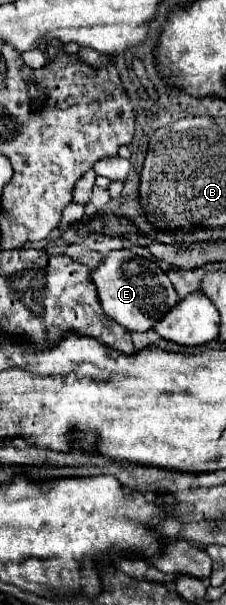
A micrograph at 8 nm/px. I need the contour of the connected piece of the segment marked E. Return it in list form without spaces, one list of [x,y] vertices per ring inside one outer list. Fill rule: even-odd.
[[[130,250],[108,252],[104,262],[92,272],[92,280],[108,318],[132,332],[150,330],[168,312],[168,308],[178,302],[178,296],[166,272],[152,260],[142,258]]]

